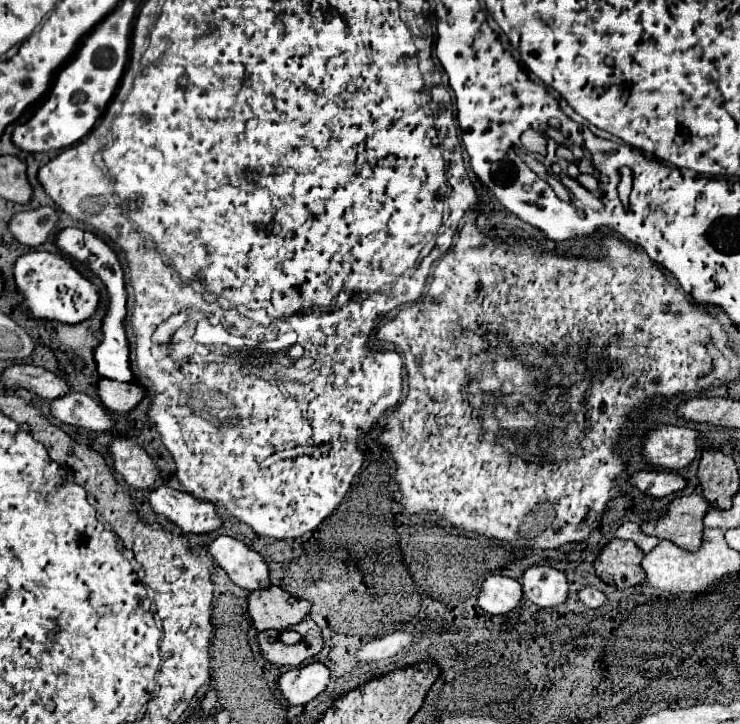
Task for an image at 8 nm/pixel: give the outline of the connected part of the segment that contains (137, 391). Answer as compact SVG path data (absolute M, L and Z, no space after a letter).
M101 378L97 382L97 394L107 410L111 412L129 412L143 398L143 388L133 382L117 382Z

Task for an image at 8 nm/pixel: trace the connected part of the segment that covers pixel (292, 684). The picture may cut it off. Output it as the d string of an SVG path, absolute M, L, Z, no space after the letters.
M311 662L283 672L277 680L277 688L289 704L307 704L325 690L327 682L329 670L321 662Z

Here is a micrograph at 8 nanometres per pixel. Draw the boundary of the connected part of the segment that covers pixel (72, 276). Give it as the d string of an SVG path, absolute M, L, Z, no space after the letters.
M31 250L19 256L13 266L13 278L15 278L17 292L21 296L19 308L39 320L57 320L57 322L77 324L91 318L99 302L97 288L89 280L85 280L59 254Z

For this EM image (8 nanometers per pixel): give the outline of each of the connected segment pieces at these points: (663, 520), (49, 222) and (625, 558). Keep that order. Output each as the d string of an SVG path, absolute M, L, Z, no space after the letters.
M679 496L671 500L667 512L655 522L643 522L641 530L645 534L671 540L683 550L697 550L701 544L703 514L709 508L703 496Z
M41 206L35 210L25 210L15 214L9 220L9 230L15 240L19 240L25 246L39 246L47 240L47 236L55 230L59 216L53 208Z
M613 538L603 546L593 566L603 582L615 584L617 588L627 588L645 582L641 558L643 550L639 550L631 540Z

